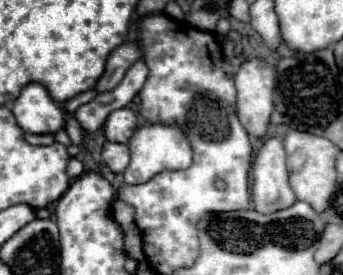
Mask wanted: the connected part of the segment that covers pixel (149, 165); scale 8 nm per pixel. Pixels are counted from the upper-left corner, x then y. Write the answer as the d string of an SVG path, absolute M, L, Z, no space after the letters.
M146 123L136 129L130 143L130 165L124 171L124 181L128 185L146 183L156 173L164 169L186 169L192 163L192 147L188 137L178 125L166 125L166 123Z

